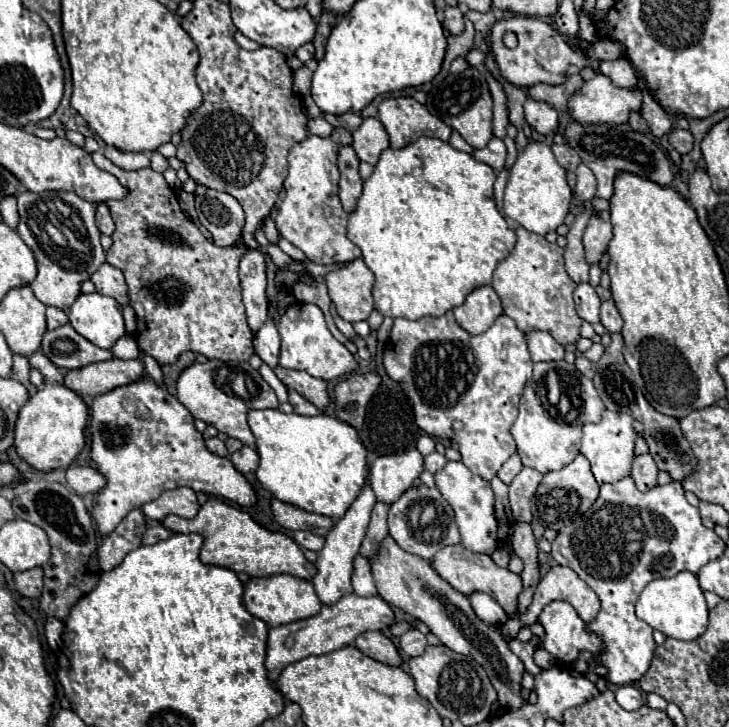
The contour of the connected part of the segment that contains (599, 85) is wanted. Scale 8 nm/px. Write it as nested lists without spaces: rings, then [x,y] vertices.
[[[596,74],[596,78],[582,84],[568,100],[568,114],[580,124],[624,124],[630,110],[640,110],[642,96],[632,88],[618,88],[608,76]]]

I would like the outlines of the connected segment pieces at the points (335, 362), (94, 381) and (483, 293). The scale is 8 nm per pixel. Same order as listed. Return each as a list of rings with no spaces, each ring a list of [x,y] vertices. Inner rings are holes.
[[[296,302],[288,306],[286,312],[280,316],[278,330],[282,338],[280,366],[286,370],[304,370],[310,376],[334,380],[338,376],[354,372],[358,366],[350,350],[330,334],[322,310],[314,304]]]
[[[112,358],[108,362],[96,362],[96,364],[88,364],[80,370],[70,370],[66,374],[68,374],[68,378],[64,378],[64,386],[68,386],[70,390],[76,390],[82,396],[98,396],[98,394],[106,394],[118,386],[126,386],[126,384],[140,380],[144,376],[144,362],[138,358],[136,360]]]
[[[480,286],[472,290],[466,296],[464,304],[454,308],[456,322],[468,334],[482,334],[494,324],[494,320],[500,314],[502,314],[502,304],[492,286]]]

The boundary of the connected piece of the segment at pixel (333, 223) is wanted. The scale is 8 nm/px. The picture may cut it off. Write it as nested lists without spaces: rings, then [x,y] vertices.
[[[308,136],[302,142],[296,142],[288,156],[288,178],[284,182],[286,196],[278,206],[274,218],[278,232],[296,248],[304,252],[310,262],[316,264],[334,264],[350,262],[362,256],[360,248],[348,240],[346,222],[348,214],[344,212],[338,198],[338,146],[330,138]]]

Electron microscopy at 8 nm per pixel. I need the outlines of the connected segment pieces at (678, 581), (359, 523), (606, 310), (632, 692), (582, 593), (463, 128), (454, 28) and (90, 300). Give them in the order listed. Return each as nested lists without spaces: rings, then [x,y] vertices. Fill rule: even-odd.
[[[680,572],[674,578],[652,580],[640,594],[640,600],[636,604],[636,616],[650,624],[654,630],[660,630],[664,636],[676,640],[696,640],[708,628],[706,600],[696,582],[696,576],[690,572]]]
[[[366,486],[360,492],[360,496],[356,498],[356,502],[350,506],[350,510],[346,512],[346,516],[340,518],[334,524],[334,528],[328,532],[326,546],[318,552],[318,560],[316,560],[318,576],[314,576],[312,584],[316,588],[316,594],[318,594],[320,602],[326,604],[326,606],[336,604],[344,594],[352,592],[350,576],[352,576],[352,570],[354,570],[354,558],[360,552],[360,544],[362,544],[362,538],[366,534],[366,528],[368,528],[368,522],[370,522],[370,512],[372,512],[374,504],[376,504],[376,496],[374,496],[372,488]]]
[[[612,298],[602,302],[602,324],[606,326],[606,330],[610,334],[622,330],[622,318],[620,318],[620,312],[618,312],[618,308],[616,308]]]
[[[626,684],[626,686],[620,686],[616,690],[616,702],[624,710],[638,710],[644,704],[644,696],[642,696],[642,692],[638,688]]]
[[[554,566],[554,568],[548,570],[546,576],[542,576],[542,580],[540,580],[540,584],[538,584],[538,588],[536,588],[536,592],[534,592],[534,600],[532,600],[532,604],[526,608],[526,612],[520,614],[518,618],[508,618],[508,620],[502,624],[500,630],[502,630],[504,640],[506,640],[506,642],[514,640],[514,638],[518,636],[518,632],[520,632],[522,626],[534,624],[536,618],[538,618],[538,614],[542,612],[542,608],[544,608],[546,604],[554,602],[554,600],[570,602],[570,604],[576,608],[578,616],[580,616],[584,622],[592,622],[592,618],[596,618],[596,614],[598,614],[598,610],[600,610],[600,600],[596,598],[594,590],[592,590],[584,580],[580,580],[580,576],[578,576],[572,568],[568,568],[568,566]]]
[[[468,68],[462,74],[446,76],[442,84],[434,86],[428,92],[426,108],[434,116],[444,120],[450,128],[458,130],[472,148],[484,148],[492,138],[492,96],[486,78],[476,68]]]
[[[456,6],[446,8],[446,12],[444,12],[444,28],[448,30],[448,34],[462,34],[464,32],[464,18],[462,18],[462,12]]]
[[[80,294],[68,310],[72,328],[100,348],[112,348],[126,334],[120,304],[104,294]]]

